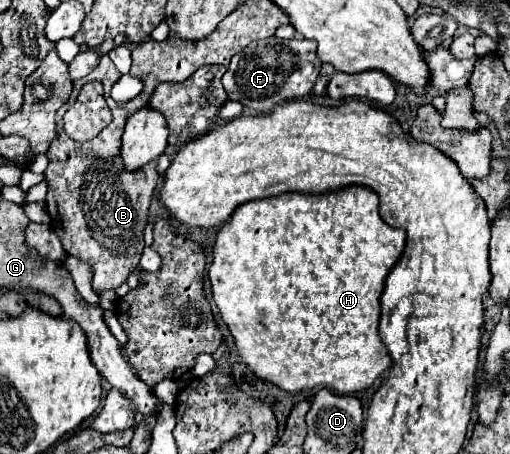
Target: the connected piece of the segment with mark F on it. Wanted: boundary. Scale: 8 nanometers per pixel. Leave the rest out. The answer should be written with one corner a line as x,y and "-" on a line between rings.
268,37
250,43
244,51
236,53
222,77
224,91
228,99
242,103
258,113
268,113
276,105
304,97
312,91
318,75
320,75
322,61
316,55
314,41
308,39
292,39
284,41
278,37

